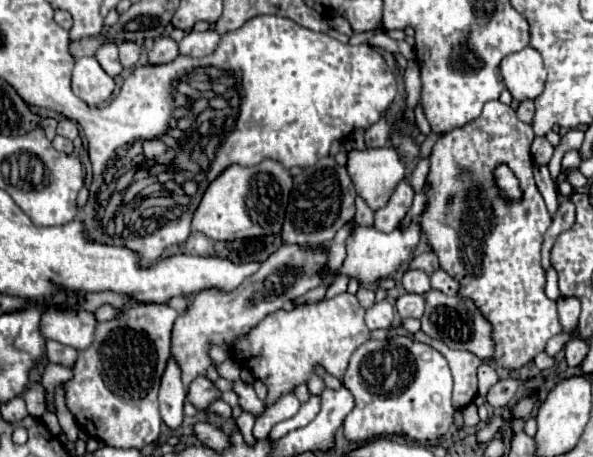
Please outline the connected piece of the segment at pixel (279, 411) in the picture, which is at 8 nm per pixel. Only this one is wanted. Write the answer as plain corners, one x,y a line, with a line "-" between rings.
284,393
274,405
268,405
266,411
256,417
254,437
256,439
266,439
268,433
270,433
270,429
276,423
294,417
298,413
298,407
300,407
300,401
296,399
296,395
294,393

